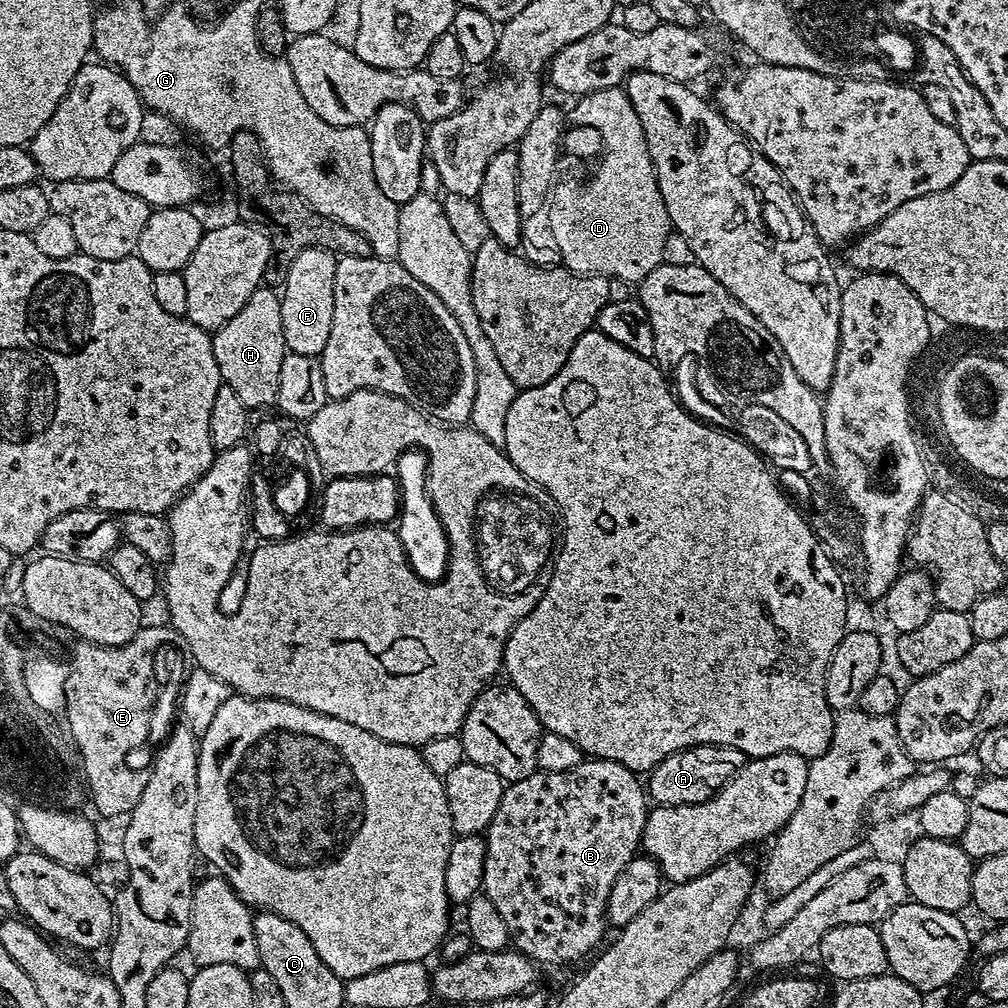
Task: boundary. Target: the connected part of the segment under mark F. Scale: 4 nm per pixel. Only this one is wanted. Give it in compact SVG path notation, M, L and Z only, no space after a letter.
M326 248L302 250L287 265L288 277L284 280L284 292L280 296L282 310L282 330L284 331L284 347L288 352L303 356L319 357L326 346L326 338L330 338L330 322L334 322L334 274L337 257Z

